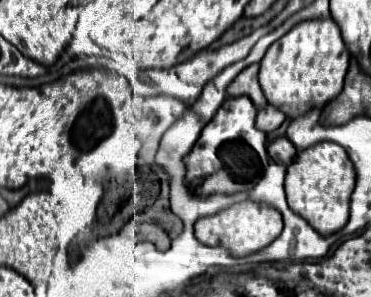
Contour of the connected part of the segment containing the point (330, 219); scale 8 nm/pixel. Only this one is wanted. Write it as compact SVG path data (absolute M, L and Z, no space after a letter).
M319 142L301 150L295 162L287 168L285 192L293 212L303 216L321 236L339 232L349 220L349 198L355 186L355 170L347 152L333 142Z

